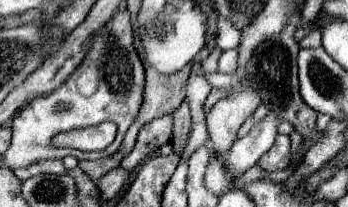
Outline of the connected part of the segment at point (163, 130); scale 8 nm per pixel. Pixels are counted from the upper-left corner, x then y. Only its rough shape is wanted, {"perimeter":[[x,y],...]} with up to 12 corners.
{"perimeter":[[172,115],[146,123],[120,167],[134,171],[172,141]]}

